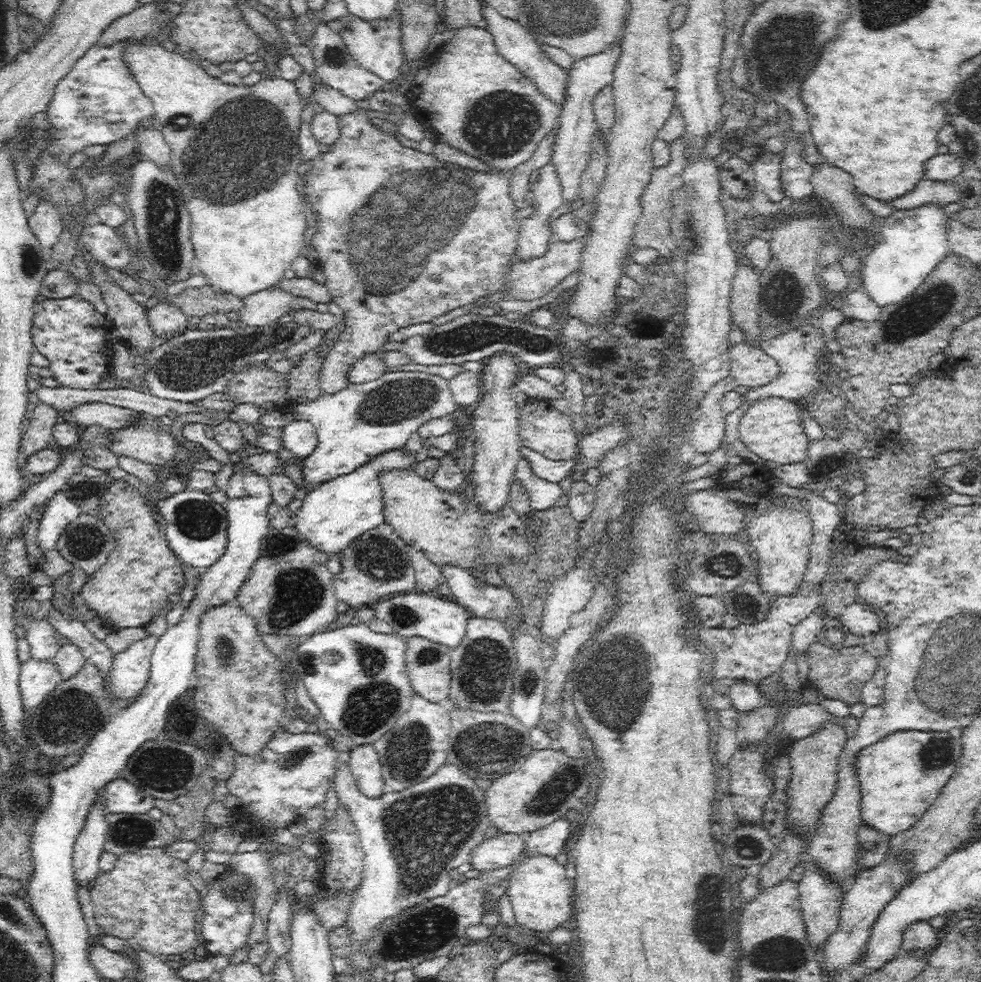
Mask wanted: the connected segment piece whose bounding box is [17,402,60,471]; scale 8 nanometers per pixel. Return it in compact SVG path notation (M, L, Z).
M40 402L34 407L32 417L22 432L18 450L18 465L25 471L27 460L42 449L59 449L53 437L53 426L60 422L60 412L53 406Z

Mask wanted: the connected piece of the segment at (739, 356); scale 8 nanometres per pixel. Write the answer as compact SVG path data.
M744 340L729 348L729 375L742 386L763 387L779 373L777 360L766 354L759 345Z

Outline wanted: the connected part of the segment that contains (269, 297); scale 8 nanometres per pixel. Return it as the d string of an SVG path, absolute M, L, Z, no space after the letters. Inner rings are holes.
M280 287L250 294L242 298L244 305L236 313L241 325L258 327L276 323L284 315L288 315L290 309L295 306L295 296Z

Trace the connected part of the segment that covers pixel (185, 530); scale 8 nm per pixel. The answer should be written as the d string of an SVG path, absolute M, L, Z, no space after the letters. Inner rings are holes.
M186 487L183 491L158 501L157 507L168 523L168 545L183 564L203 571L213 566L224 555L228 543L228 519L224 505L215 502L204 491Z

